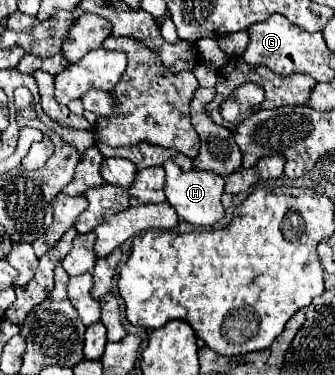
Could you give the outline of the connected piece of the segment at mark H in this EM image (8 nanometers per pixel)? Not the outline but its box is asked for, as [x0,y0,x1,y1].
[164,160,224,226]

